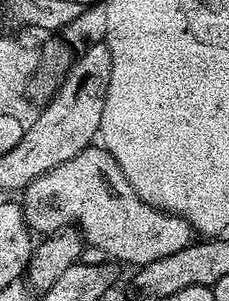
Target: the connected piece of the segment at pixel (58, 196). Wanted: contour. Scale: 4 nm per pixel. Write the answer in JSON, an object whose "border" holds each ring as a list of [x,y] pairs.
{"border":[[[102,146],[86,148],[34,178],[23,189],[22,196],[24,217],[33,233],[51,234],[78,225],[88,244],[106,250],[108,257],[121,265],[158,262],[158,258],[166,258],[166,254],[174,254],[194,240],[194,229],[187,220],[162,212],[138,198],[118,162]]]}

